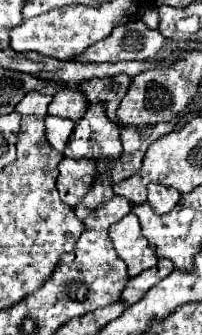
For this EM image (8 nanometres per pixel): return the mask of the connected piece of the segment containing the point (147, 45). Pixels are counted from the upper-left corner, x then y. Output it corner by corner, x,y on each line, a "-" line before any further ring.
134,19
112,29
112,33
104,41
90,45
90,49
80,55
80,61
146,61
158,55
164,41
166,39
162,37
162,33
152,31
140,19

